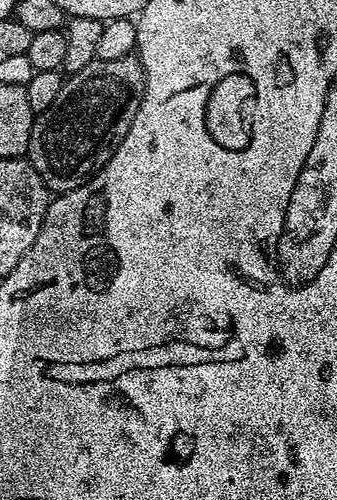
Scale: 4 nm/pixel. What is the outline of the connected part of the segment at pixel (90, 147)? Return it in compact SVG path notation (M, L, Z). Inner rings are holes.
M136 55L110 60L94 59L62 83L59 98L51 102L51 110L40 113L34 119L27 153L29 163L35 166L39 178L43 178L50 193L60 194L75 190L109 163L111 157L119 151L127 130L131 130L131 122L135 122L135 114L144 93L145 71Z

